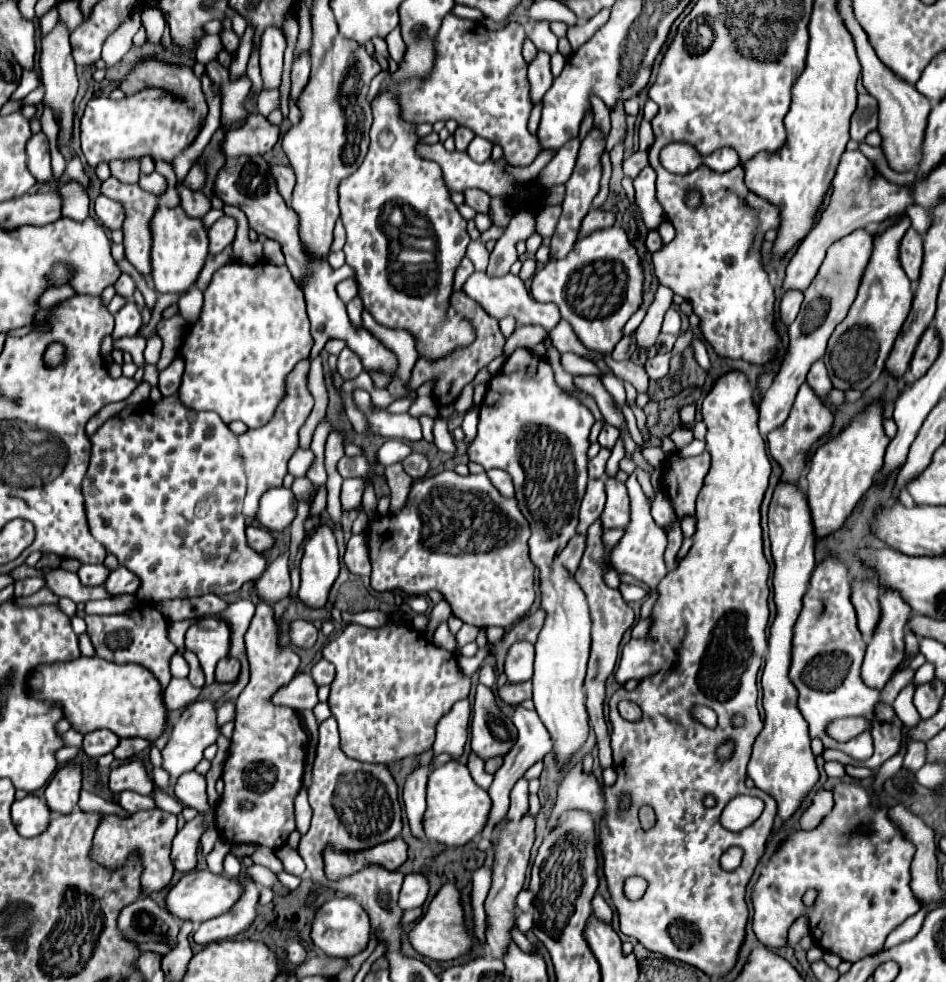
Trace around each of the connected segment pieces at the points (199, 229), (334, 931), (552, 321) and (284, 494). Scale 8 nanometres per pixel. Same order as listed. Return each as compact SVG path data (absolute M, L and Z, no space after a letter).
M158 207L150 219L152 231L152 249L150 265L154 287L160 293L186 293L198 279L200 269L204 267L208 255L208 231L202 219L192 219L178 207Z
M336 897L316 909L316 915L312 919L310 937L312 937L312 943L320 951L324 951L324 955L348 959L366 949L368 933L370 933L370 921L362 905L358 905L358 901L354 901L352 897Z
M476 271L464 285L464 291L474 297L480 305L484 305L484 309L496 317L496 319L502 319L504 315L514 315L514 319L518 321L518 325L540 325L548 331L552 331L558 321L562 319L560 311L558 311L558 305L554 303L538 303L534 297L530 297L530 293L526 291L522 279L518 275L504 275L504 277L490 277L486 273L480 273Z
M288 487L268 489L260 499L256 521L266 531L284 531L296 517L296 497Z

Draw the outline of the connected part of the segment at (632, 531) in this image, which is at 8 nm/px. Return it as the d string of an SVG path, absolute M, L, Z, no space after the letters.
M632 473L626 481L628 493L630 493L630 523L626 525L624 537L612 547L610 551L610 559L614 563L614 569L618 573L626 573L636 577L638 581L644 581L650 589L656 589L658 583L666 577L668 567L664 561L664 551L666 551L666 531L662 527L658 527L650 515L650 507L652 507L652 499L648 499L644 495L644 491L640 489L640 483L636 481L636 473Z

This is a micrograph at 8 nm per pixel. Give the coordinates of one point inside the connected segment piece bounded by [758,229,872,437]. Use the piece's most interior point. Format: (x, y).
(826, 302)

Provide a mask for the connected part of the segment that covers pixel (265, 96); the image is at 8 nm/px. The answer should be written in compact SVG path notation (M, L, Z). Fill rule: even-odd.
M263 89L257 100L257 111L263 116L268 117L275 109L280 109L279 89Z

